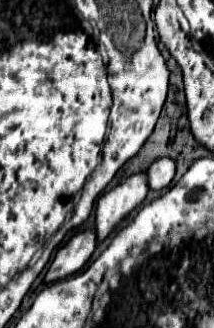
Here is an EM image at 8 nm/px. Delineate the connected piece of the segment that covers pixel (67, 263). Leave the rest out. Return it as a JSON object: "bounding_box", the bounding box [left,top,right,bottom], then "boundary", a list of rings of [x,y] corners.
{"bounding_box":[44,229,98,283],"boundary":[[[86,229],[70,237],[70,241],[58,249],[50,269],[46,271],[44,281],[50,283],[54,279],[64,279],[78,273],[84,267],[84,263],[90,259],[90,255],[94,253],[96,243],[98,241],[96,241],[94,229]]]}

